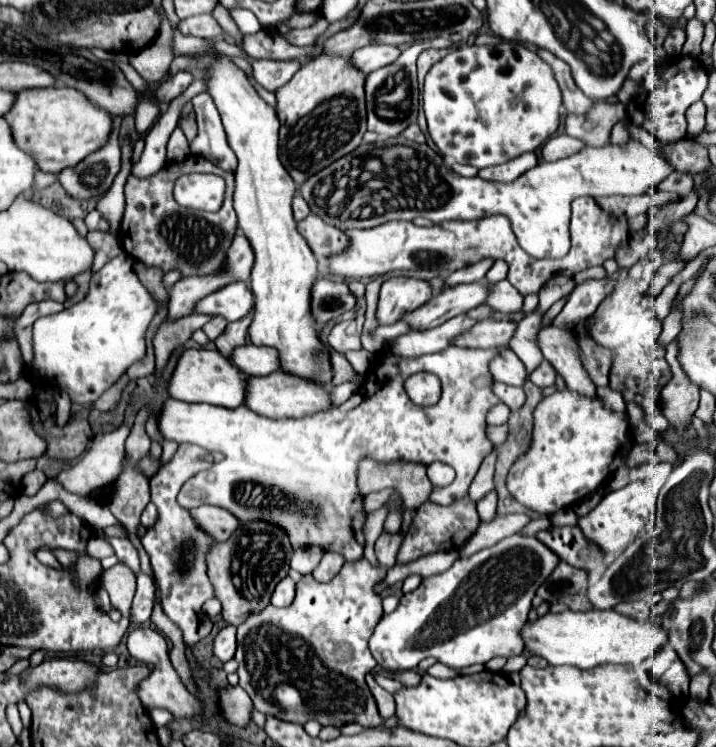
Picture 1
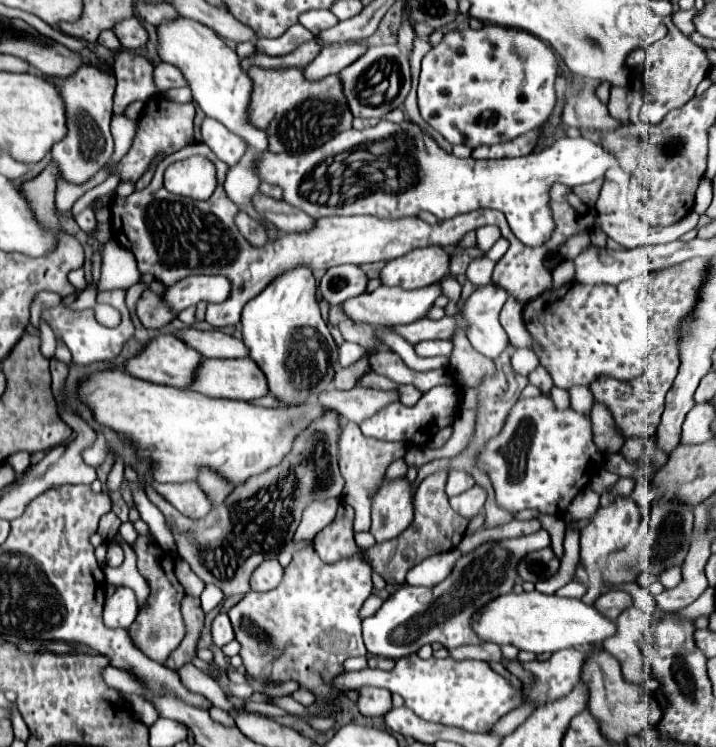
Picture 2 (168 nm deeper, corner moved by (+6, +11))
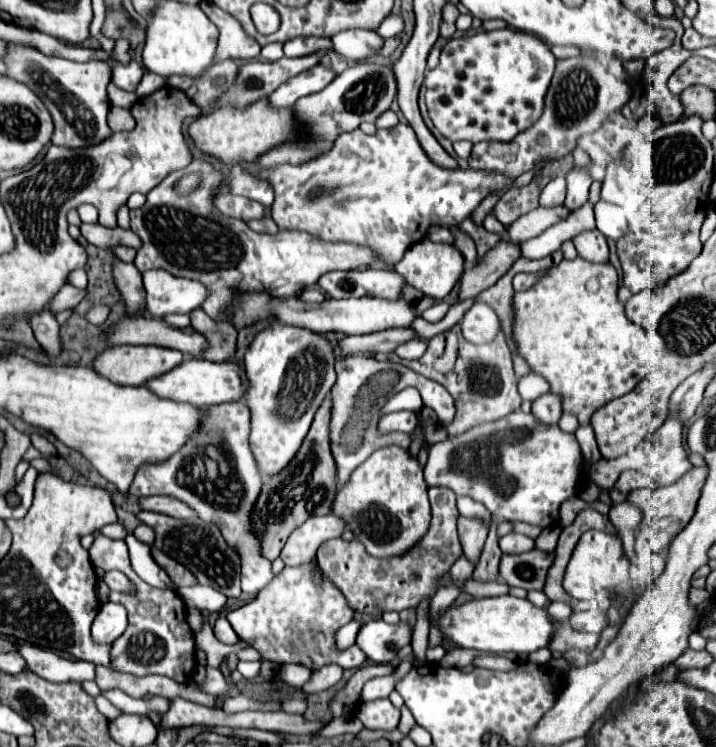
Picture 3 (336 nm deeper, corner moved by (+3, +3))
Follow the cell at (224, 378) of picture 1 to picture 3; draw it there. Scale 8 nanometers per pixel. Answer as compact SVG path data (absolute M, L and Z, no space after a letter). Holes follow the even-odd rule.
M120 345L120 347L112 347L108 351L104 351L96 361L94 361L94 369L114 381L116 385L146 385L150 379L156 379L164 373L168 373L170 369L178 367L184 361L184 355L174 351L174 349L166 349L166 347L136 347L136 345Z

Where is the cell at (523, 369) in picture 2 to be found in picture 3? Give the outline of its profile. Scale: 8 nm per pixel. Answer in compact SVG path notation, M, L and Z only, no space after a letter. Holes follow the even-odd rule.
M530 371L528 375L518 379L518 391L524 401L534 401L548 391L548 381L544 377L538 377L538 373Z

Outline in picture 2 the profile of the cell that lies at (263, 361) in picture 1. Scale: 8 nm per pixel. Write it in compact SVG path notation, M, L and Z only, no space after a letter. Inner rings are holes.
M183 327L181 331L177 331L177 337L187 345L191 345L191 349L199 351L203 357L219 357L219 359L247 357L245 343L221 331L199 331L197 327Z

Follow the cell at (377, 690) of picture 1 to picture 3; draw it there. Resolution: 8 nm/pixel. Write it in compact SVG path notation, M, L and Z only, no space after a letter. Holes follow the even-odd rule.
M376 699L376 701L362 703L358 713L356 713L356 717L368 729L392 731L392 729L396 729L396 725L400 721L400 709L396 709L390 703L390 699Z

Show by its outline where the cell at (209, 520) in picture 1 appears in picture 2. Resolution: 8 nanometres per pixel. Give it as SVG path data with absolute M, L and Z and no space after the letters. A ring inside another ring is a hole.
M153 481L153 489L167 499L177 511L191 519L205 517L211 511L211 503L205 493L195 483L157 483Z

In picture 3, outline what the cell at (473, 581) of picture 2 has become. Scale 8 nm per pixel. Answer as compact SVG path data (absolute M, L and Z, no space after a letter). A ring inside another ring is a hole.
M372 619L362 625L356 645L374 663L396 663L398 651L412 643L412 631L406 621L390 625L382 619Z

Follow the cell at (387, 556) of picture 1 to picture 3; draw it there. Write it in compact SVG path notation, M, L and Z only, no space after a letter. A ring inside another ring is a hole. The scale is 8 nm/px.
M384 447L374 451L350 477L350 481L340 487L334 509L338 517L342 517L348 523L348 529L356 533L356 539L364 543L366 551L372 553L374 557L392 557L392 555L402 555L408 551L428 529L430 525L430 503L428 503L428 485L424 483L422 469L416 459L408 455L408 451L400 447Z

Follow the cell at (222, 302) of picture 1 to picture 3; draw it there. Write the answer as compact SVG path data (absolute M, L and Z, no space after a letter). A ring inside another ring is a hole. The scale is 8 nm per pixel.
M162 269L144 273L144 289L148 311L160 319L172 313L192 313L208 297L208 289L202 283L172 277Z

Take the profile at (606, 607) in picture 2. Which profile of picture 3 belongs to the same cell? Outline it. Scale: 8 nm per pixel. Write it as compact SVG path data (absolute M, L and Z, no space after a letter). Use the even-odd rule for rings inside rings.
M588 609L582 613L572 613L568 619L570 627L576 631L588 631L588 633L600 633L608 625L606 611L602 609Z

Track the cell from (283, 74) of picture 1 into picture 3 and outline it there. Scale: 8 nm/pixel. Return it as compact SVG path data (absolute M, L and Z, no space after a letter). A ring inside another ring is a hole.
M294 37L284 43L284 55L286 57L302 57L302 55L310 55L324 47L332 47L328 37Z

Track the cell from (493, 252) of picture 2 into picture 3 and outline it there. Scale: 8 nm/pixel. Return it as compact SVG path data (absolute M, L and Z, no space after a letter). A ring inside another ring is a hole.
M538 207L532 213L526 213L524 217L520 217L518 221L514 221L508 231L506 231L506 239L512 243L522 243L526 239L538 237L540 233L544 233L550 225L562 221L568 217L568 209L562 207Z

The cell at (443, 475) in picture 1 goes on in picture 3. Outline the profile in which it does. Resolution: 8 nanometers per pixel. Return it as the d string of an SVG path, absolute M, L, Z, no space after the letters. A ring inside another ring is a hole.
M446 487L428 489L432 505L432 521L422 539L406 553L396 557L374 557L366 553L360 541L344 541L342 537L330 539L318 549L318 565L334 581L334 585L346 595L350 607L358 613L380 617L384 611L414 609L424 597L432 597L436 591L436 579L448 571L462 555L462 545L456 531L456 495Z

